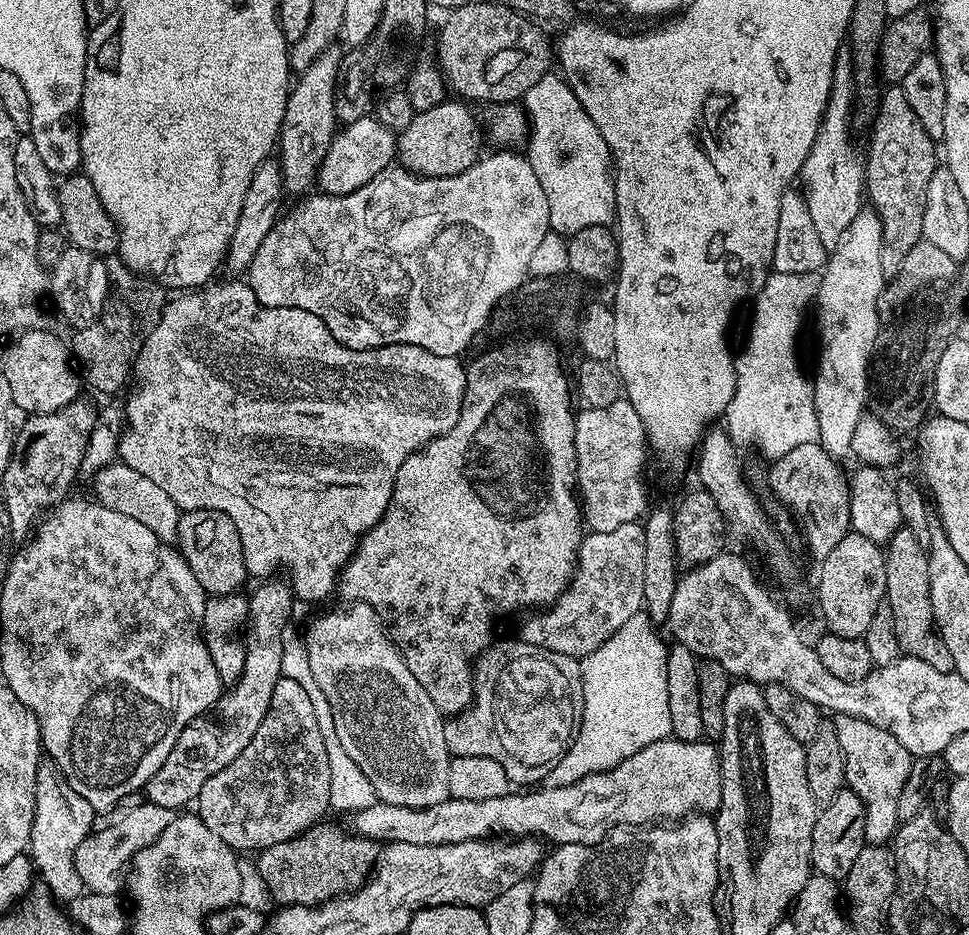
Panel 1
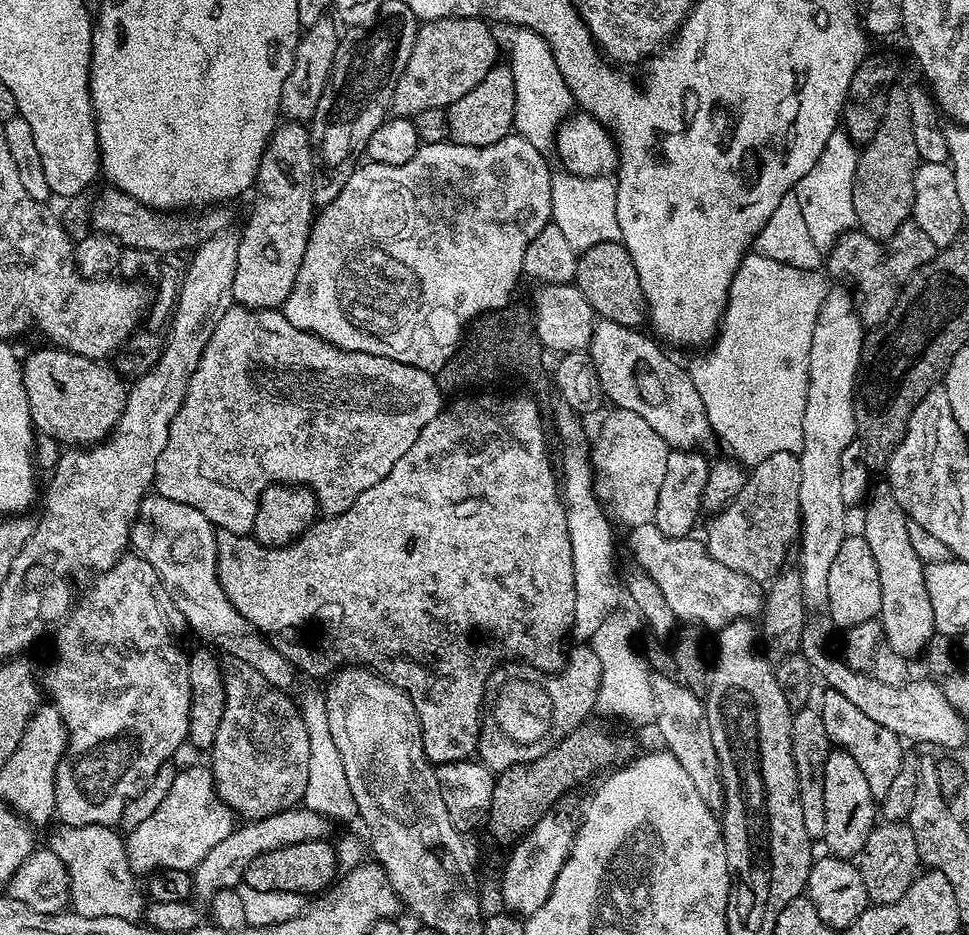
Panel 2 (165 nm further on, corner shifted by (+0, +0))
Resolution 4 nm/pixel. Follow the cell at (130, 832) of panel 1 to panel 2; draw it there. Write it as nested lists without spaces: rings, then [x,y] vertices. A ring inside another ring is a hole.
[[[211,767],[183,768],[177,771],[170,794],[133,832],[127,833],[126,849],[128,865],[136,874],[151,874],[162,868],[182,870],[186,874],[195,870],[210,854],[210,849],[218,846],[226,834],[234,827],[234,812],[220,800],[216,793]]]

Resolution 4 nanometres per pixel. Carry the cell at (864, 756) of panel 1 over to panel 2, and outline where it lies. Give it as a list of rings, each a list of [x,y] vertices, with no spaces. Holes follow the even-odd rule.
[[[831,690],[825,693],[818,701],[818,707],[822,714],[822,722],[826,725],[829,741],[837,749],[848,752],[850,758],[854,758],[854,762],[858,762],[858,767],[861,768],[862,775],[870,786],[870,794],[874,794],[878,802],[884,800],[906,755],[901,737],[886,730],[886,726],[873,722],[867,714],[862,714],[862,710],[858,710],[858,706],[852,705],[842,694]]]

